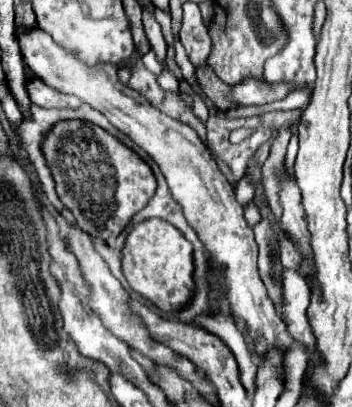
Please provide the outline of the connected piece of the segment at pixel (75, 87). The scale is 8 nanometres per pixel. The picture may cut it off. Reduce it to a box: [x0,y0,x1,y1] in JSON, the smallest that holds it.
[16,26,292,356]

